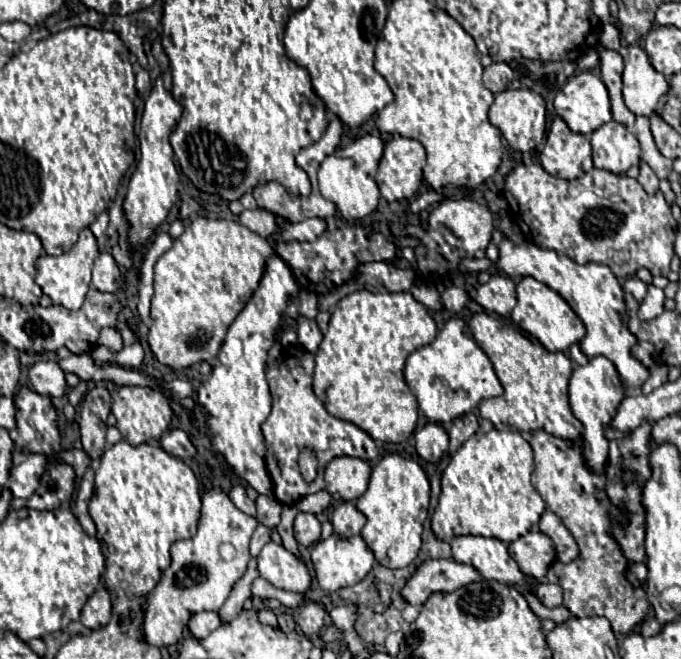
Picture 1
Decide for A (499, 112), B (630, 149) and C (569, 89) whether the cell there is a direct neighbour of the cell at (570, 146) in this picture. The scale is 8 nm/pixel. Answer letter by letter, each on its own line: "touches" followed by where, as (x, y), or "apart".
A: touches (546, 133)
B: touches (591, 151)
C: touches (569, 127)

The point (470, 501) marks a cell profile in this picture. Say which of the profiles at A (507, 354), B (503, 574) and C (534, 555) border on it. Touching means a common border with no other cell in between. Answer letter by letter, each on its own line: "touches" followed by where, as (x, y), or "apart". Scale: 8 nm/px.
A: touches (508, 427)
B: touches (479, 535)
C: touches (522, 535)

